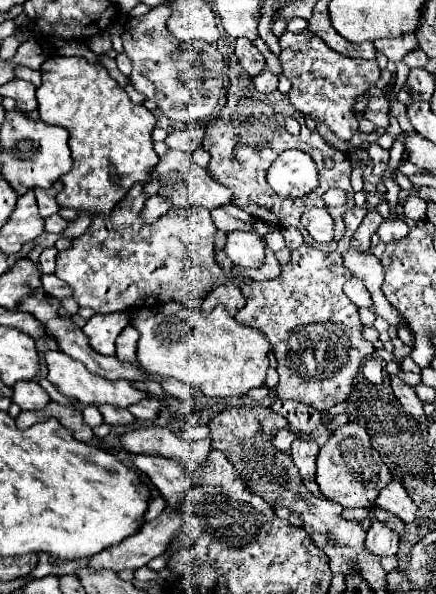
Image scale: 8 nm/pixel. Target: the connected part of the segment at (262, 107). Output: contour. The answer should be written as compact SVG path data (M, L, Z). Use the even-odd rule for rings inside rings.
M231 61L229 63L229 89L227 89L227 105L223 107L223 111L219 113L219 117L211 119L207 125L207 133L205 133L205 139L203 139L203 149L209 151L211 155L211 161L209 161L209 171L215 175L215 179L219 179L223 185L227 185L233 195L231 195L231 203L241 207L243 211L247 211L249 215L253 215L255 219L259 221L265 221L277 229L287 229L287 227L295 227L299 229L303 235L304 242L307 245L317 246L317 242L309 237L307 229L303 227L301 223L301 215L299 215L299 201L305 203L305 199L297 199L297 201L291 201L291 199L283 199L283 197L277 197L275 191L271 191L271 187L267 187L267 181L265 181L265 173L267 173L267 167L273 163L273 159L283 153L285 149L301 149L301 151L307 151L317 167L319 167L319 189L315 193L311 193L309 197L317 203L321 203L321 193L325 193L329 187L341 187L347 191L347 205L345 207L339 207L339 209L329 209L331 217L335 219L335 233L334 239L331 243L321 244L319 247L328 253L335 251L337 243L343 233L345 233L345 223L343 223L343 211L349 211L351 207L355 207L355 201L353 201L353 187L349 183L349 177L351 177L351 161L349 161L349 155L331 147L329 143L325 143L325 139L317 133L317 131L311 131L307 125L305 125L305 119L303 115L299 115L297 111L289 109L289 99L283 97L277 97L281 95L279 91L271 93L271 95L263 95L259 91L255 91L255 87L251 87L251 77L239 67L237 61ZM291 115L295 117L299 123L301 123L301 133L299 135L291 135L287 133L285 129L285 117ZM325 157L331 157L335 161L335 167L333 169L327 169L325 167Z

